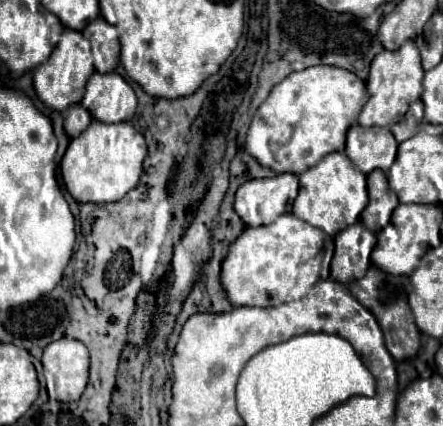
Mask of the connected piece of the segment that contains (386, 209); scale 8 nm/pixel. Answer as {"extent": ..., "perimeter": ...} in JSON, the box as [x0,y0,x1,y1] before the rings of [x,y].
{"extent":[361,170,399,232],"perimeter":[[[373,170],[367,176],[367,192],[369,192],[369,204],[361,214],[361,222],[371,232],[379,232],[389,224],[391,212],[397,208],[399,200],[397,194],[389,188],[383,170]]]}

